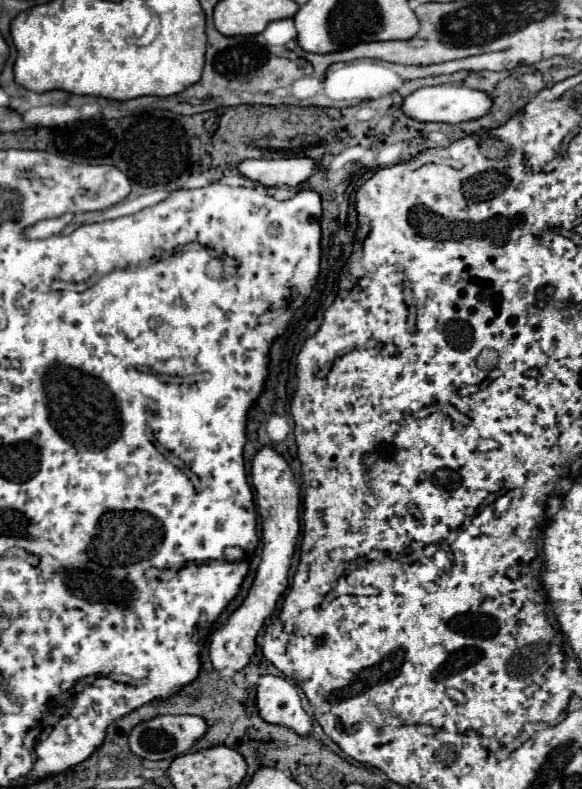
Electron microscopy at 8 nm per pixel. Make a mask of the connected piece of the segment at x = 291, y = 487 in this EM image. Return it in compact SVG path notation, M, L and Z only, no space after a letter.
M265 445L255 453L251 465L251 481L255 485L255 499L263 525L263 553L247 597L231 613L225 625L213 631L209 639L209 659L215 669L241 671L249 663L249 657L255 651L257 631L263 627L265 619L275 611L277 599L287 589L287 567L291 565L291 557L299 535L299 487L295 483L289 463L273 447Z

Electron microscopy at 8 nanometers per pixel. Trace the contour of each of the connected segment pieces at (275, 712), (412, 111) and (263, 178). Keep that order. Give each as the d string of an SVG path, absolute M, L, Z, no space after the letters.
M265 675L257 683L257 709L263 721L293 729L305 737L313 729L311 717L301 707L299 693L291 681L277 675Z
M437 85L421 87L403 99L401 111L415 121L443 121L443 123L463 123L469 119L483 117L491 109L491 97L483 91L465 85Z
M291 157L291 159L245 159L237 165L239 173L247 179L253 179L265 187L289 185L295 187L309 179L315 171L315 161L309 157Z

